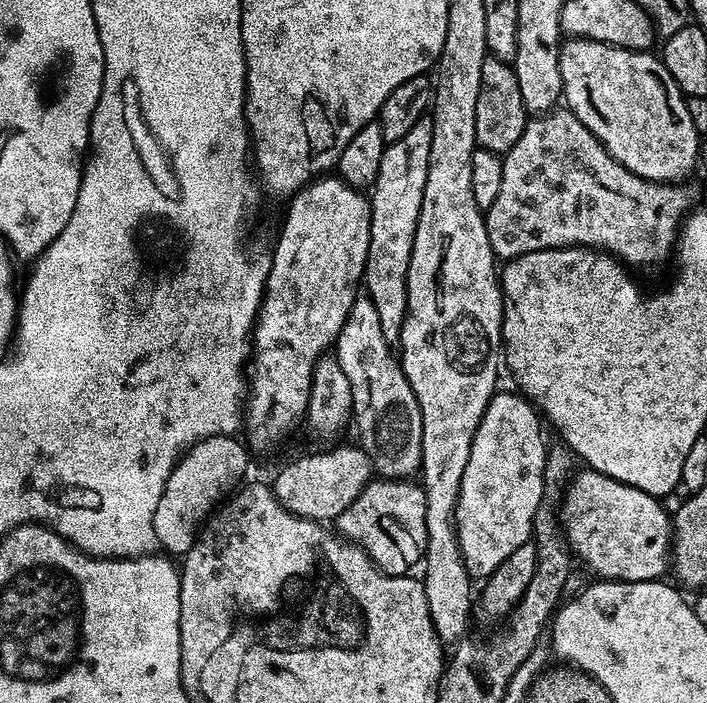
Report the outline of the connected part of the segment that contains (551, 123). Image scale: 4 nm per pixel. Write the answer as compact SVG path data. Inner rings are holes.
M557 106L550 112L537 115L525 123L522 130L522 138L514 142L510 151L503 153L502 159L502 190L498 190L498 198L494 198L494 206L490 206L484 212L484 221L486 222L486 234L490 238L492 253L501 261L507 262L513 260L515 256L530 254L531 252L541 252L547 248L590 248L608 253L609 256L619 258L625 265L632 264L660 264L664 259L673 255L680 231L680 225L684 222L684 217L689 211L688 192L679 183L659 184L653 180L643 180L641 176L636 176L630 170L626 170L620 163L610 155L604 147L578 122L578 118L571 112L567 106Z

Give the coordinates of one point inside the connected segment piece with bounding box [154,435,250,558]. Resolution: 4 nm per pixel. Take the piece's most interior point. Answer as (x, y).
(212, 467)

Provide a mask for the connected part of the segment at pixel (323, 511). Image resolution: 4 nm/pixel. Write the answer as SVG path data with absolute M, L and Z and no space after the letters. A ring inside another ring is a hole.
M332 448L329 452L316 452L313 456L300 456L297 460L286 465L276 476L276 481L271 481L270 487L278 502L287 512L295 516L301 516L307 520L318 520L321 522L335 522L348 507L362 494L367 484L374 479L372 463L363 448Z

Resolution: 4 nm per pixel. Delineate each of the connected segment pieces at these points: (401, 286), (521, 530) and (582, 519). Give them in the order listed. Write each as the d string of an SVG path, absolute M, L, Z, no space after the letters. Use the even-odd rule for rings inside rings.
M425 118L414 122L414 127L398 138L398 142L387 145L378 166L378 178L370 192L370 250L362 284L367 299L372 300L374 310L378 310L378 322L382 322L382 332L390 342L399 341L404 317L408 315L410 250L414 246L414 230L422 210L422 190L426 190L431 137L432 121Z
M500 390L490 398L470 446L470 462L462 473L456 533L464 565L473 578L494 574L514 550L533 539L534 518L542 502L548 453L540 429L542 417L531 400L519 391L511 391Z
M577 471L565 491L564 503L560 509L568 547L572 549L577 561L584 560L586 567L593 568L597 577L605 580L659 580L665 575L664 571L669 571L672 544L672 516L660 504L663 503L657 497L634 486L626 486L601 472Z

